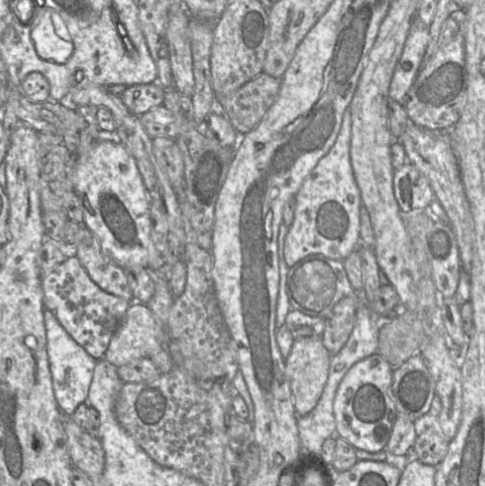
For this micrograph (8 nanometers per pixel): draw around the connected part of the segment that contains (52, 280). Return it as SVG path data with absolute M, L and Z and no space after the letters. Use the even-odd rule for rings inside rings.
M75 255L41 275L44 309L50 310L67 333L96 360L103 359L131 303L103 291L95 284Z

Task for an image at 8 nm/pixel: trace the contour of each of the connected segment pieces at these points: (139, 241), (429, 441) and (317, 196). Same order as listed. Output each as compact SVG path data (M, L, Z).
M101 139L91 151L76 157L74 193L82 206L82 226L97 237L102 251L122 268L148 269L150 199L134 158L119 141Z
M438 424L417 436L409 454L424 464L438 466L447 455L449 443Z
M347 108L344 111L340 131L334 145L318 161L294 196L296 200L294 219L288 228L283 250L284 259L289 268L313 254L322 254L333 260L344 260L360 244L360 207L362 201L350 160L351 126L351 111Z

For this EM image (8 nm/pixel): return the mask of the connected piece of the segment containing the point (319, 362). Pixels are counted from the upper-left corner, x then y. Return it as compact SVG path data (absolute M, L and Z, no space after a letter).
M305 336L294 339L291 352L285 359L293 402L298 416L305 416L317 405L329 375L331 354L325 348L321 336Z

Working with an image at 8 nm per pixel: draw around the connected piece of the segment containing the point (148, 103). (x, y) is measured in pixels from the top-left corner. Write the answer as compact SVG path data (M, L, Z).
M158 82L128 86L120 95L129 111L137 116L162 105L164 97L165 89Z

